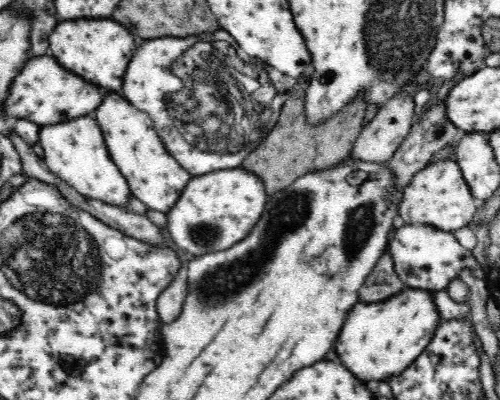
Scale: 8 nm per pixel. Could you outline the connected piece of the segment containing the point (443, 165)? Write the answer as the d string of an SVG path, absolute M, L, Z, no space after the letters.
M449 158L428 162L420 172L416 172L400 197L398 221L406 224L427 224L444 232L454 233L469 226L477 209L457 161Z

